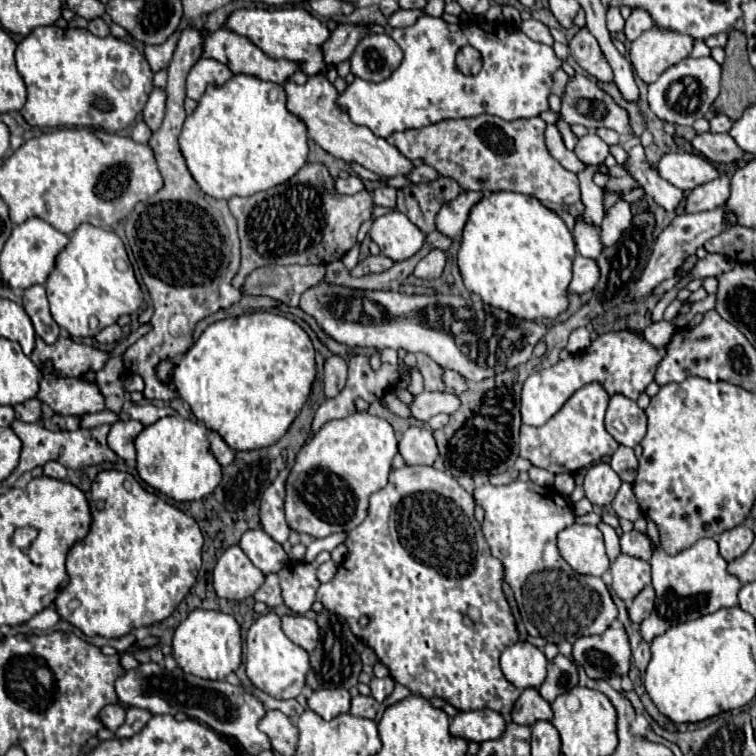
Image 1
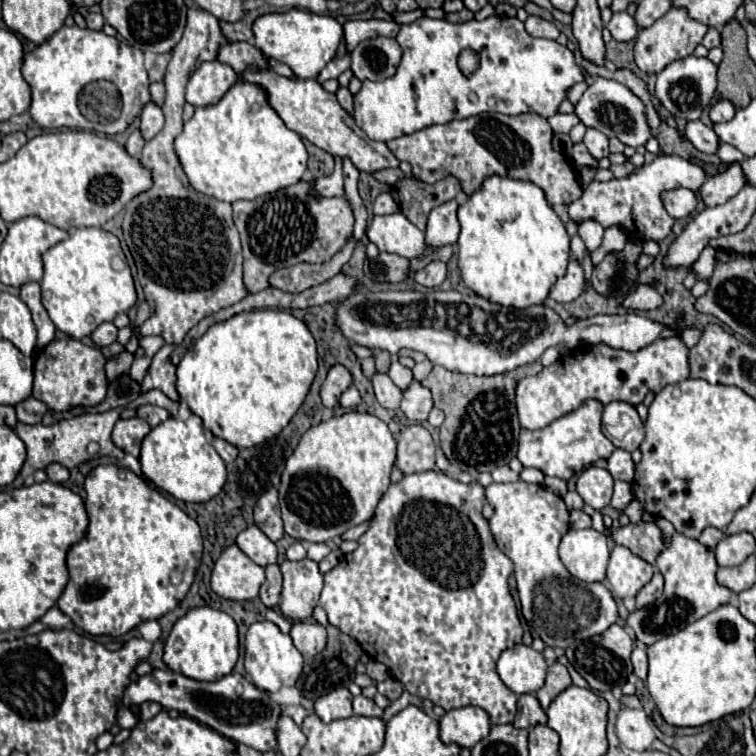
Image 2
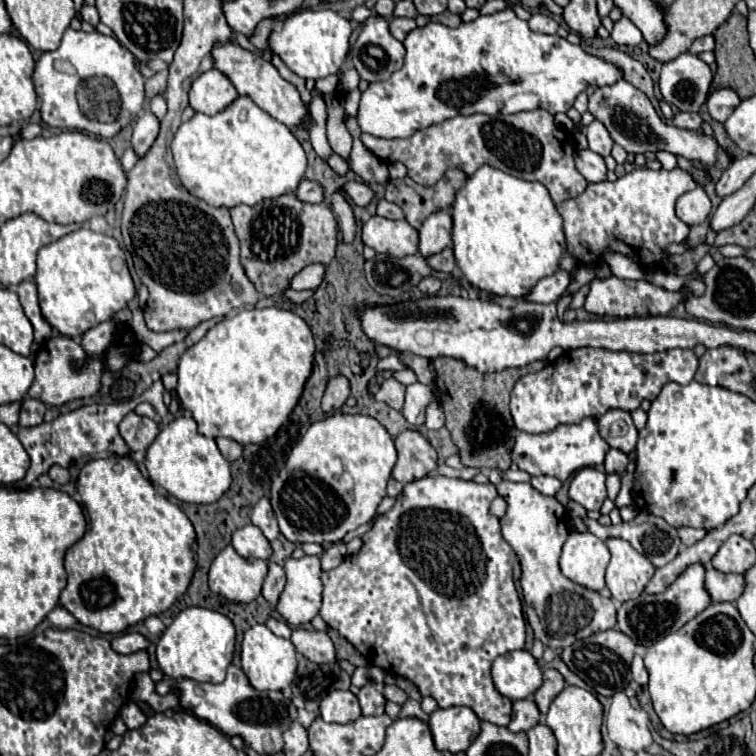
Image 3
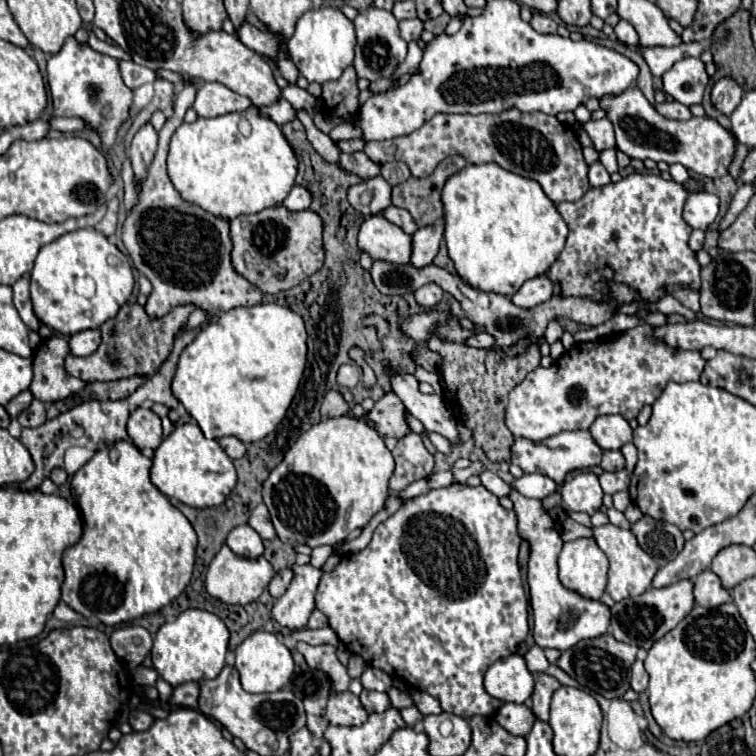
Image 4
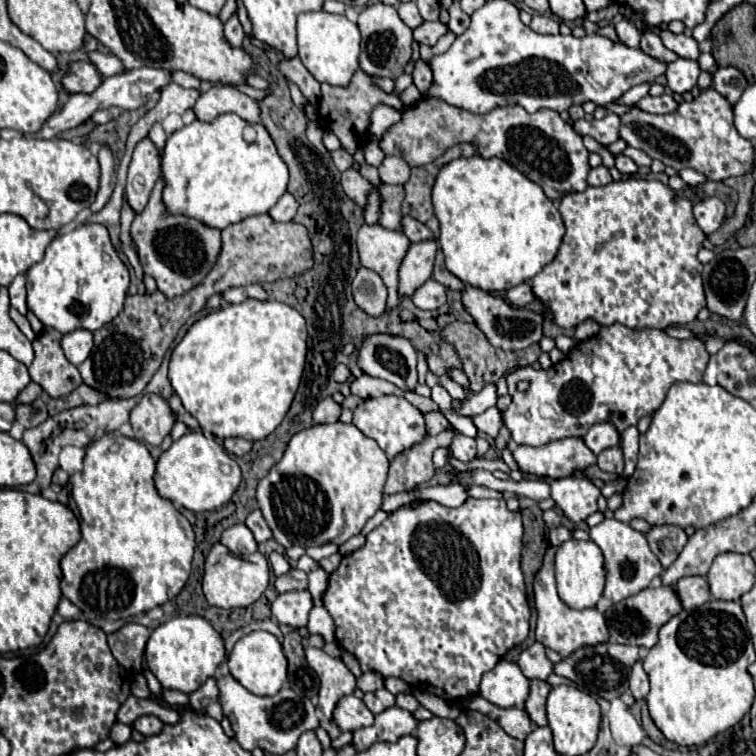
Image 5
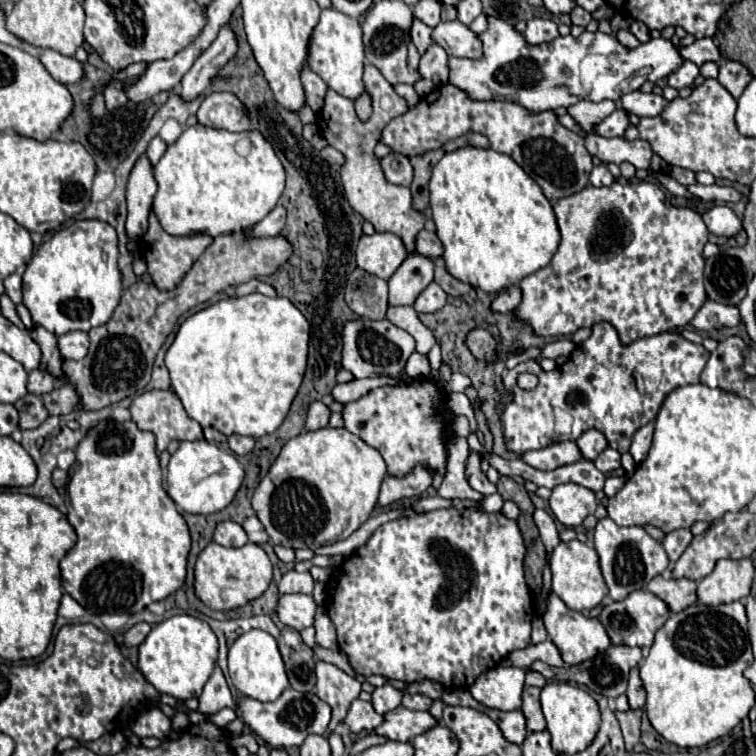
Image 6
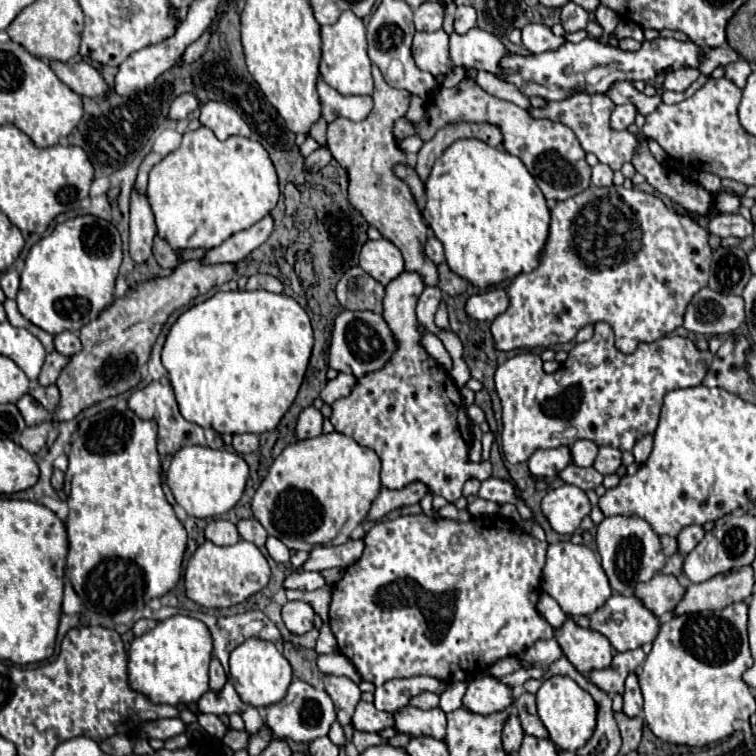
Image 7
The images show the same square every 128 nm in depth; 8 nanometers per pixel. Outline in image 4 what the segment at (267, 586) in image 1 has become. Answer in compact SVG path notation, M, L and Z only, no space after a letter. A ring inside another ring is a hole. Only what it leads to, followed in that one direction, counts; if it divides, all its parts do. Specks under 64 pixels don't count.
M284 568L284 570L280 570L280 572L278 572L278 574L272 578L272 582L270 582L270 586L268 586L270 594L272 594L274 598L282 596L282 594L286 592L288 584L292 582L292 578L294 578L294 572L292 572L290 568Z

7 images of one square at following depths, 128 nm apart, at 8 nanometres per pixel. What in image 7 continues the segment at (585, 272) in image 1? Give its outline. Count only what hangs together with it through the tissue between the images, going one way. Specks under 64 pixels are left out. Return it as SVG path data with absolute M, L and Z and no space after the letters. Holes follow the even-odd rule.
M492 288L482 294L472 294L466 300L466 314L476 320L492 322L508 308L508 294L502 288Z

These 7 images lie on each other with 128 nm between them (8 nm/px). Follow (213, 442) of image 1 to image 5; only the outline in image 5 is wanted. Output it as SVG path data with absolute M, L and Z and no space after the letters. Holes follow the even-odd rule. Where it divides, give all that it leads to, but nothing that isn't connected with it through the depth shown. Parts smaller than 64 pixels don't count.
M226 438L224 440L224 448L234 454L234 456L244 456L250 452L252 448L252 442L250 440L244 440L244 438Z

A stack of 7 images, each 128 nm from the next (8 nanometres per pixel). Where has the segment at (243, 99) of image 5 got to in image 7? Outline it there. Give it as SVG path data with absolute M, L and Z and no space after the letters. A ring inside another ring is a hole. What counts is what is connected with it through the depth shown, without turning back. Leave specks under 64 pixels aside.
M208 102L200 110L200 124L210 128L218 140L226 140L230 136L250 136L248 124L240 118L234 108L228 108L220 102Z

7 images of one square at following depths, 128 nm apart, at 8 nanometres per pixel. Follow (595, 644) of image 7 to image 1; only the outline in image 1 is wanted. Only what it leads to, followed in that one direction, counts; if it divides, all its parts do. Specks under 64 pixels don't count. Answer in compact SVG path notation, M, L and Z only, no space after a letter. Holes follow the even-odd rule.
M512 482L506 486L492 486L484 484L482 488L474 490L476 504L480 504L486 512L482 530L486 536L486 542L492 550L492 556L504 562L504 580L514 590L516 602L520 610L526 610L526 624L532 630L538 630L538 636L542 636L546 642L560 644L562 640L574 644L582 636L594 636L602 634L618 616L618 608L612 602L612 596L602 582L602 578L596 576L582 576L576 574L558 554L556 548L556 536L560 530L574 524L574 512L572 506L554 490L544 488L534 482Z

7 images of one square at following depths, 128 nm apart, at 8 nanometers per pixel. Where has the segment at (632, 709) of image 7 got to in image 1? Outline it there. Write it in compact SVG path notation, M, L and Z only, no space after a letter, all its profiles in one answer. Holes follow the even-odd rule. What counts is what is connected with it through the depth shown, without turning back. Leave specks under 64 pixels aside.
M640 642L640 646L634 650L634 664L636 664L636 668L644 674L644 670L646 670L646 666L648 666L648 662L650 662L650 646L648 646L648 642Z

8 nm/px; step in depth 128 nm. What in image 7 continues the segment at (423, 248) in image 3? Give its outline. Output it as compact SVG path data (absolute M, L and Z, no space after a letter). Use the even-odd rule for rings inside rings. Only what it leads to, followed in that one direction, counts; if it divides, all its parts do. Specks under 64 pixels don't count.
M402 272L396 280L392 280L392 284L386 286L382 316L392 330L396 350L380 370L360 376L352 392L332 404L330 422L336 432L350 436L360 446L368 446L378 454L378 458L382 460L380 476L384 488L402 490L412 482L422 482L434 496L444 496L448 502L456 502L462 496L462 488L470 478L476 478L480 482L490 478L492 464L488 460L472 462L468 458L472 434L470 434L470 418L466 414L460 390L454 384L450 372L444 370L422 346L424 332L420 330L420 324L414 314L416 300L422 294L422 290L424 282L420 280L420 276L412 272Z

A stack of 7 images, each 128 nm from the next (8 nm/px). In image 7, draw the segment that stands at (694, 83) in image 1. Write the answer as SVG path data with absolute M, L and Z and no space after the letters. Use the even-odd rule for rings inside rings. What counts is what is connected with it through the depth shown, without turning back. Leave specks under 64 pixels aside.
M680 68L680 70L672 70L666 74L664 80L664 88L666 90L674 90L674 92L682 92L686 90L694 80L698 80L700 72L696 68Z

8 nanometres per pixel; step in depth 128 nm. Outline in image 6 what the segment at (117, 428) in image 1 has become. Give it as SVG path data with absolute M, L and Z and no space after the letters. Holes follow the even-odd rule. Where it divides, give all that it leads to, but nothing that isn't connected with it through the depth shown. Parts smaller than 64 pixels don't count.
M148 390L140 396L136 396L130 404L130 414L140 430L154 432L158 452L164 452L172 440L186 442L186 440L202 440L204 438L202 426L186 416L184 406L182 406L180 398L174 394L174 390Z

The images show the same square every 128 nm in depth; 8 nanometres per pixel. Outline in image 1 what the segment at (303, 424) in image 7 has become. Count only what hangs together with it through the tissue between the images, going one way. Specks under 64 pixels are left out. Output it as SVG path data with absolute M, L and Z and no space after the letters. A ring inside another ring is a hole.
M330 356L324 366L324 394L326 398L334 398L342 392L348 376L348 366L344 358L340 356Z

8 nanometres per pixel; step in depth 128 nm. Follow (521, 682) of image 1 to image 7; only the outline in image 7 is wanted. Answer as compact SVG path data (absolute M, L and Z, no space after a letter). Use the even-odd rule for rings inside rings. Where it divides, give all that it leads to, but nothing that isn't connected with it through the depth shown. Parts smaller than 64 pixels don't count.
M484 676L468 684L462 706L474 714L490 716L494 712L502 712L510 702L512 690L506 684L500 684L494 676Z

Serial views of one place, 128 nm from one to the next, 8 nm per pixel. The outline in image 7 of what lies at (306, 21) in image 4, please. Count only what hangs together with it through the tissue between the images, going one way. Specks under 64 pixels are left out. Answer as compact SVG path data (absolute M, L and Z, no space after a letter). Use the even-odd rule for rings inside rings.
M344 12L336 24L322 26L322 60L320 60L320 74L322 80L328 82L340 94L356 94L356 96L370 96L374 92L372 80L372 62L368 58L368 44L366 44L366 26L354 12Z

